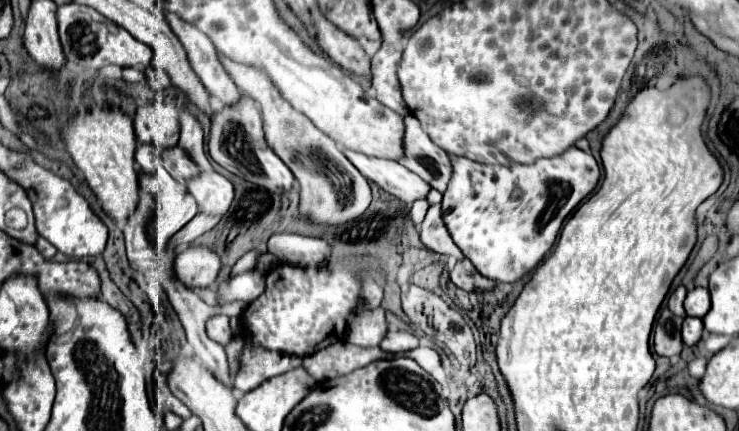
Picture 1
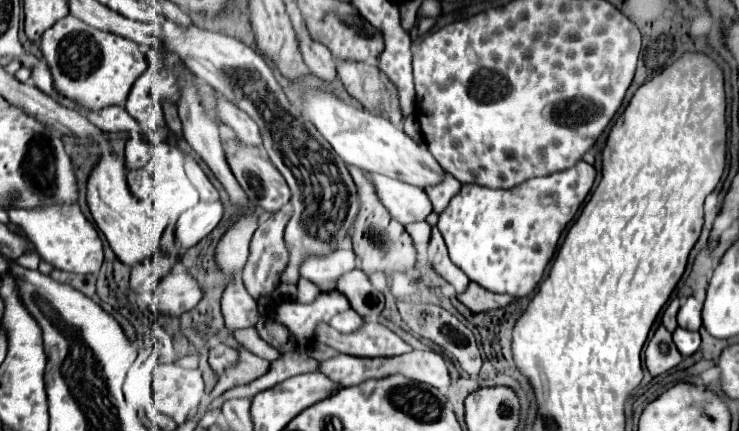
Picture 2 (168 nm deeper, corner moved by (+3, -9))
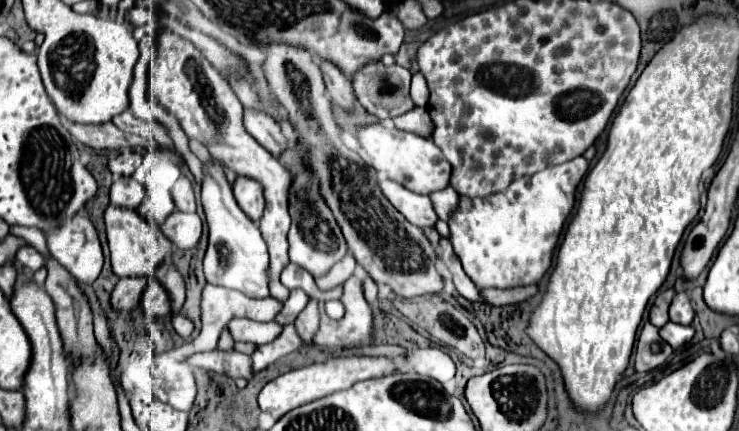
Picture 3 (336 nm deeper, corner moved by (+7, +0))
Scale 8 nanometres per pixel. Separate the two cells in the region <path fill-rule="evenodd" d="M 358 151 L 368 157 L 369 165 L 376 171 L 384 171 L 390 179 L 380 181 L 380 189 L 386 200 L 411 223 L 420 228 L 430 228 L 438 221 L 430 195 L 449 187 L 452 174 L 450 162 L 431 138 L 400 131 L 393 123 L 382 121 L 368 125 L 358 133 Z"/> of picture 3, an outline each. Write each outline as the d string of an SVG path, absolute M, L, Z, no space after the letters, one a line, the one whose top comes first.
M382 121L360 129L358 143L358 151L368 157L371 167L376 171L384 171L391 181L400 183L409 191L430 196L433 192L449 187L452 167L431 138L400 131L393 123Z
M386 179L380 181L380 189L386 200L411 223L420 228L430 228L438 221L430 196L409 191L400 183Z

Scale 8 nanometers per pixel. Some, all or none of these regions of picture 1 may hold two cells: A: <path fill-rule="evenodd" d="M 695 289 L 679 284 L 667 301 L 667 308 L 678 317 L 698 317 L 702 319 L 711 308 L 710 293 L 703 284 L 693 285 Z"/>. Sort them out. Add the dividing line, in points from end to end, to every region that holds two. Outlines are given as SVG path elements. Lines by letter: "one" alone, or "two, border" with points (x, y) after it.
A: two, border (689, 287), (683, 299), (686, 315)

